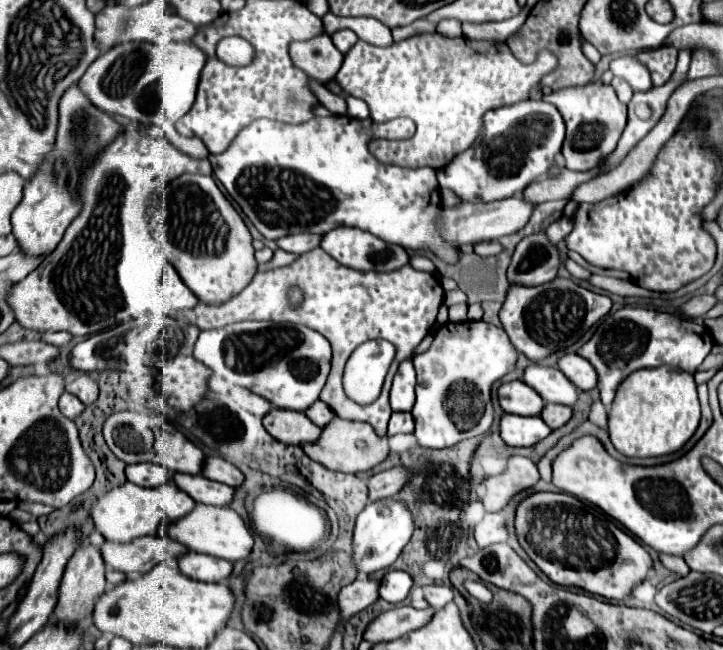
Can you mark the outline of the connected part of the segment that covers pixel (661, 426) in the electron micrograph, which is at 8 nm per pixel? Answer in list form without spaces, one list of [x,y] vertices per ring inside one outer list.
[[[672,367],[634,371],[616,391],[608,413],[610,441],[626,457],[664,457],[684,447],[700,423],[696,383],[690,373]]]

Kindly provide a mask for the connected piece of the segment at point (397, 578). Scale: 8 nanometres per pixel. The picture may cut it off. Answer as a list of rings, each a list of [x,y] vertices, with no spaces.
[[[388,571],[380,581],[380,597],[388,603],[402,603],[412,589],[412,577],[404,571]]]

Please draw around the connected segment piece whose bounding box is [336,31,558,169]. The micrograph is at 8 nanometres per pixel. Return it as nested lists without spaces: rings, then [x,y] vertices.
[[[434,31],[394,41],[388,47],[372,47],[358,39],[348,57],[344,57],[336,81],[346,95],[366,101],[370,117],[376,123],[396,117],[408,117],[416,123],[418,131],[412,139],[370,141],[368,147],[378,161],[400,167],[440,169],[458,151],[472,147],[482,131],[486,112],[530,99],[532,87],[540,85],[542,77],[556,67],[558,59],[548,49],[540,51],[532,65],[524,65],[514,57],[506,41],[446,39]]]

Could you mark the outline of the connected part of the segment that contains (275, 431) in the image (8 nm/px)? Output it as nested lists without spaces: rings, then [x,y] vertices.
[[[276,409],[270,411],[264,417],[266,431],[286,445],[302,445],[302,443],[314,443],[320,439],[320,427],[316,427],[304,413],[300,411],[288,411],[288,409]]]

